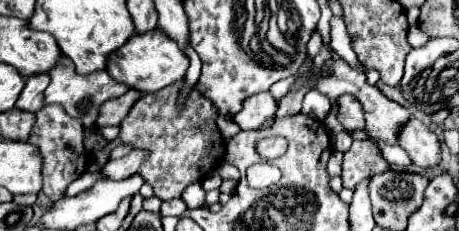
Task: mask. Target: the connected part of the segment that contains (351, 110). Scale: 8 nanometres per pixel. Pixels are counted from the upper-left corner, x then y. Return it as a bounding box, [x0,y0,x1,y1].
[338,95,366,131]

